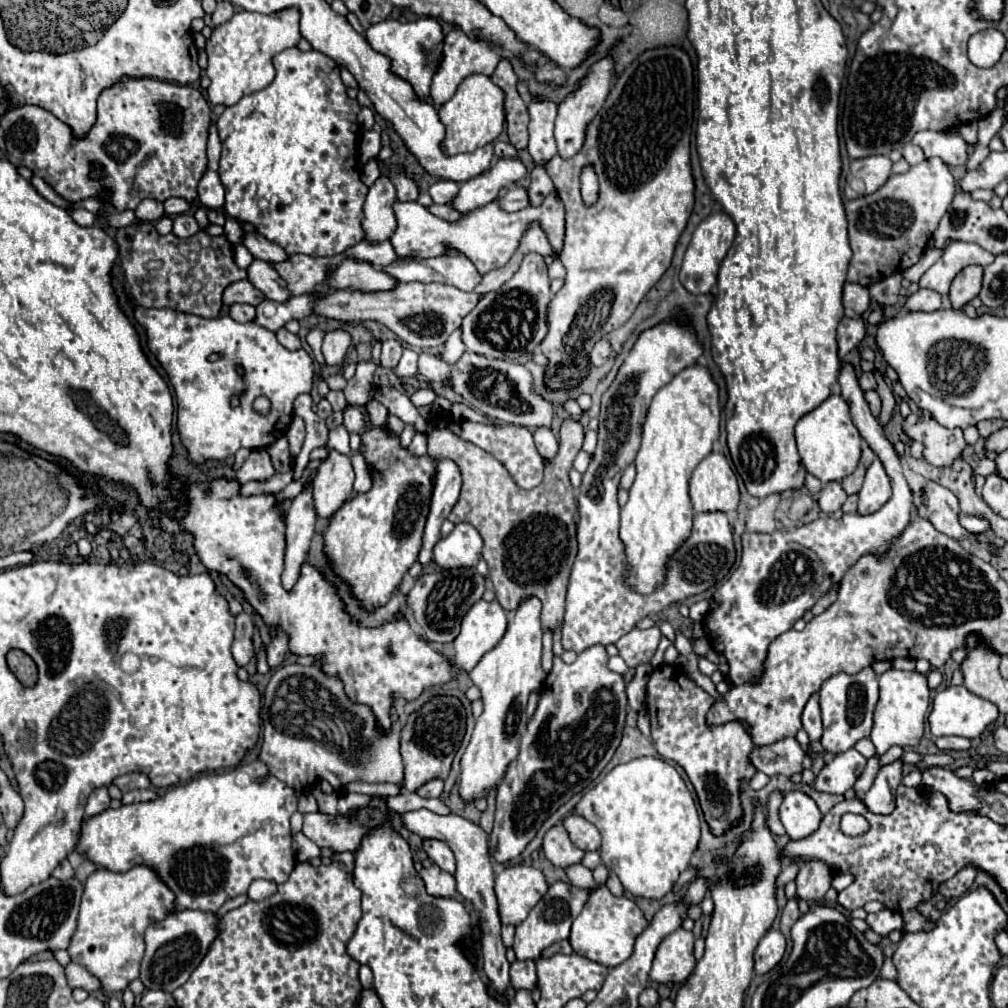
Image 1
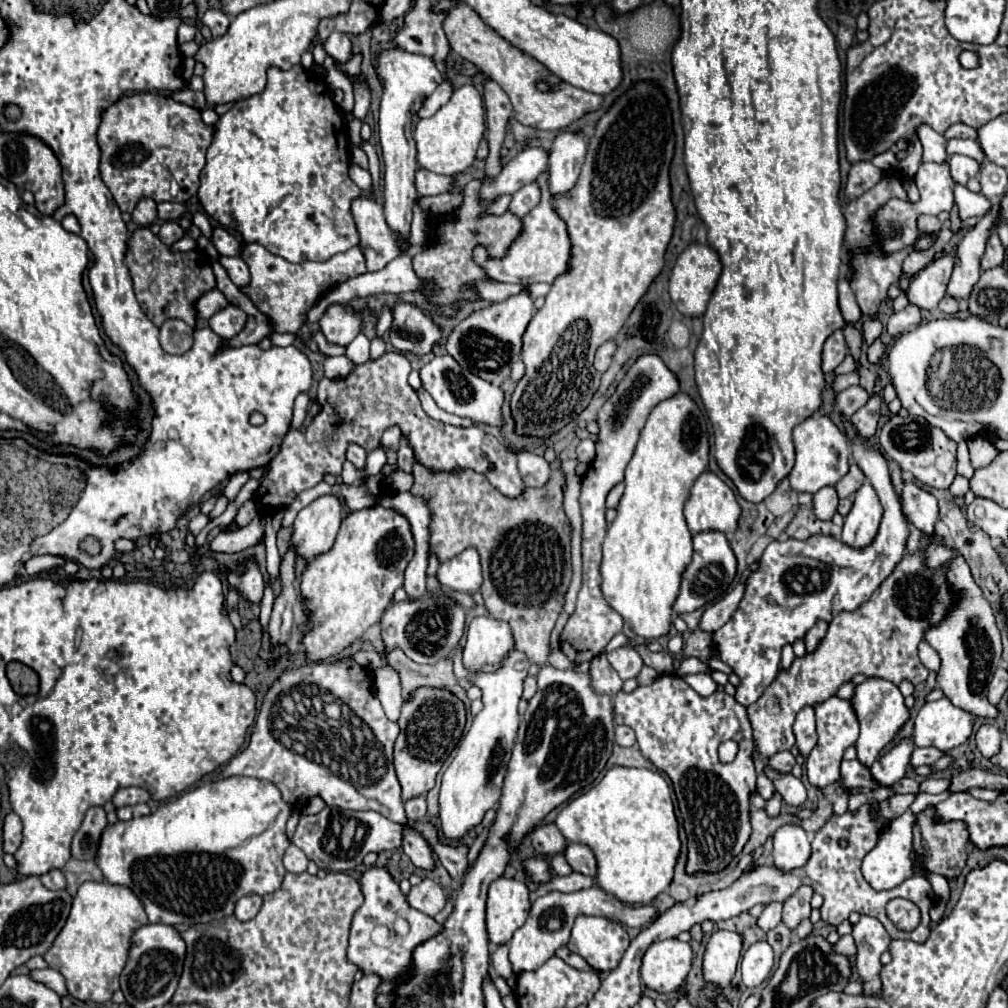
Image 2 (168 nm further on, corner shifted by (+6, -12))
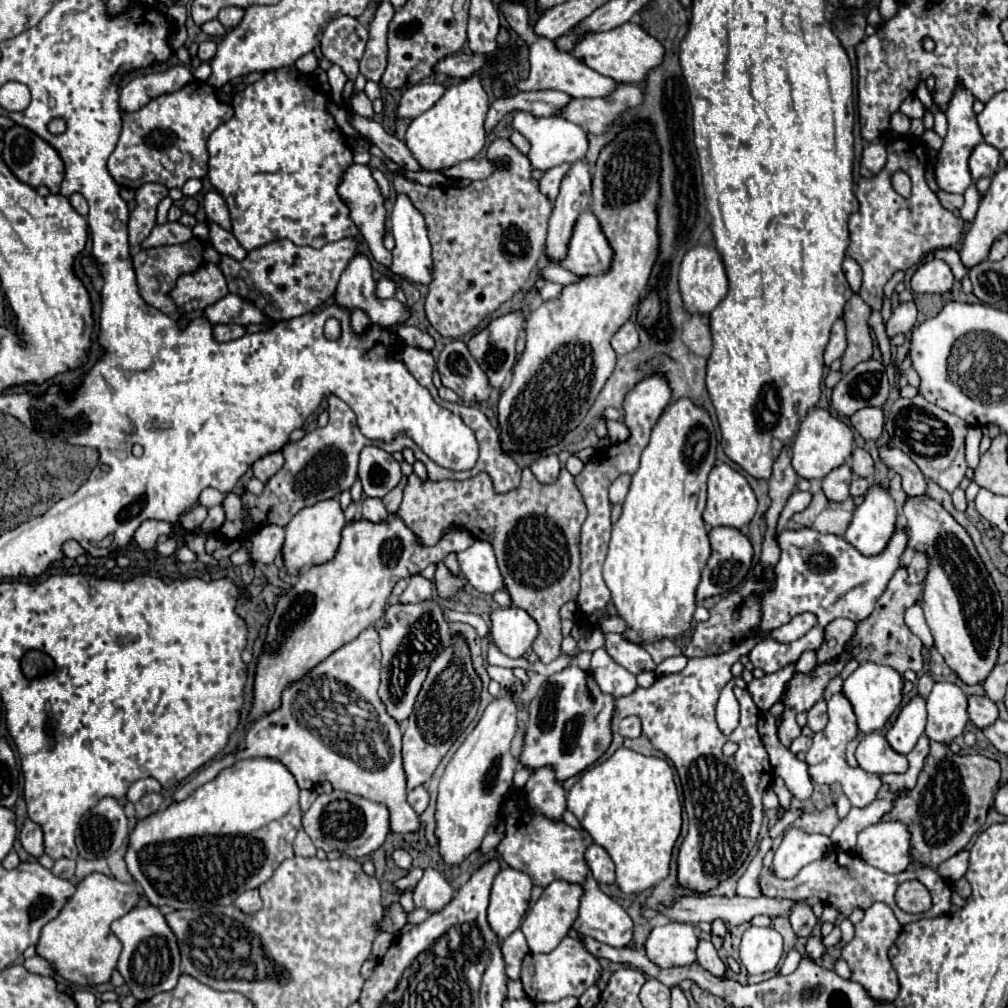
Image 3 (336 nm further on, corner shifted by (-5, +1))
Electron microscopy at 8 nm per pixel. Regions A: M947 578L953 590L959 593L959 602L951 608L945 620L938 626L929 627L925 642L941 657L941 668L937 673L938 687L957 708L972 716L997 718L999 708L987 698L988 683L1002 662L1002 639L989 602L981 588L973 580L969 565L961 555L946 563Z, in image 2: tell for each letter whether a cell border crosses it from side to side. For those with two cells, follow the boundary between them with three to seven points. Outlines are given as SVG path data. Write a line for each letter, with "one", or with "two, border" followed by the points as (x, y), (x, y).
A: one

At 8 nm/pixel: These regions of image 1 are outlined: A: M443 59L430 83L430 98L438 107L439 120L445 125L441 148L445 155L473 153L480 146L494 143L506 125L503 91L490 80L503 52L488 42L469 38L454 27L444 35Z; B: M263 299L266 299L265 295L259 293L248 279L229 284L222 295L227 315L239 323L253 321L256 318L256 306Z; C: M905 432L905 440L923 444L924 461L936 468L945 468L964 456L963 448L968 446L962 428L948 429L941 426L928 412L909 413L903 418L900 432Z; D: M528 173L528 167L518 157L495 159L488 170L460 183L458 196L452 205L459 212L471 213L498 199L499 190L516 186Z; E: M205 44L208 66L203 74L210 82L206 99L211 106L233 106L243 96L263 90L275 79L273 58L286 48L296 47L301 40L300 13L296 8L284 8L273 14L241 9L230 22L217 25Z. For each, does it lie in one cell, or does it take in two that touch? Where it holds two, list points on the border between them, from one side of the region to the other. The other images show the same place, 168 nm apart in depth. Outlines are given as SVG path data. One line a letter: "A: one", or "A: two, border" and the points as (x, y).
A: two, border (489, 77), (484, 73), (471, 73), (467, 75), (458, 84), (454, 94), (437, 106)
B: two, border (255, 307), (250, 303), (236, 302), (231, 303), (226, 308)
C: one
D: one
E: one

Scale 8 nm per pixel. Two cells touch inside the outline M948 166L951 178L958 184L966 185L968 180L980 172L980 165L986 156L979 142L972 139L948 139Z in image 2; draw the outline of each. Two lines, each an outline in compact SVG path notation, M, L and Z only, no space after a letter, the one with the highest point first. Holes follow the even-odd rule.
M948 139L947 153L969 156L969 158L973 158L980 165L986 161L985 152L983 152L977 139Z
M950 154L947 163L951 178L958 184L966 185L970 178L976 177L980 172L980 164L962 154Z

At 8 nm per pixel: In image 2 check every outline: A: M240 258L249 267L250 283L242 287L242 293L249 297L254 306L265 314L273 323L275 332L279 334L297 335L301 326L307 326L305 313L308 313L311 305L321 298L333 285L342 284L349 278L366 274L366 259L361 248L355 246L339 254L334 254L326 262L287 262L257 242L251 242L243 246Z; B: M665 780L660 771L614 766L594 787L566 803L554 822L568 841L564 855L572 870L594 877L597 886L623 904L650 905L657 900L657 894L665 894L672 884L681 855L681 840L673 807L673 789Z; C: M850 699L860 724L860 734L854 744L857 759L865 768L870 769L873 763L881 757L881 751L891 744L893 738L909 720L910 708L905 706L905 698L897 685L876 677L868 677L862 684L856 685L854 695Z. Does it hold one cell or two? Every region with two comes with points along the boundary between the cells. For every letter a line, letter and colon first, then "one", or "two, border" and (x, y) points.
A: one
B: two, border (568, 843), (570, 841), (578, 841), (584, 843), (590, 849), (595, 856), (595, 877)
C: one

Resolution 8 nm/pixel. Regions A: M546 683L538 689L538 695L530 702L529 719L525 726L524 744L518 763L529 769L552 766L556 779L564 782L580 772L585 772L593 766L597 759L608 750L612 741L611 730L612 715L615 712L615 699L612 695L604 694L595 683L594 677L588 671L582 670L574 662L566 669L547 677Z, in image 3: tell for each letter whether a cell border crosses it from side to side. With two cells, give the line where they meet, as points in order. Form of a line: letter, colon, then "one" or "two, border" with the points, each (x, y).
A: one

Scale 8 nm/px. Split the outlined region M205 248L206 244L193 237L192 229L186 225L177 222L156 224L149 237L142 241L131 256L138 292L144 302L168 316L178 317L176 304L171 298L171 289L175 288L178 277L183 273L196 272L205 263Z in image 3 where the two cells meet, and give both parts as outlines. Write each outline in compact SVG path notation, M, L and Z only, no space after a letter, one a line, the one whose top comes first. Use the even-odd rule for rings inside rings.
M177 222L156 224L149 237L144 239L137 249L145 250L157 246L187 243L190 239L193 239L192 229L186 225Z
M193 237L187 243L157 246L145 250L136 249L131 259L136 272L138 292L144 302L168 316L178 317L176 304L171 298L171 289L175 288L178 277L181 277L183 273L196 272L196 269L205 263L203 258L205 248L206 244L202 240Z

